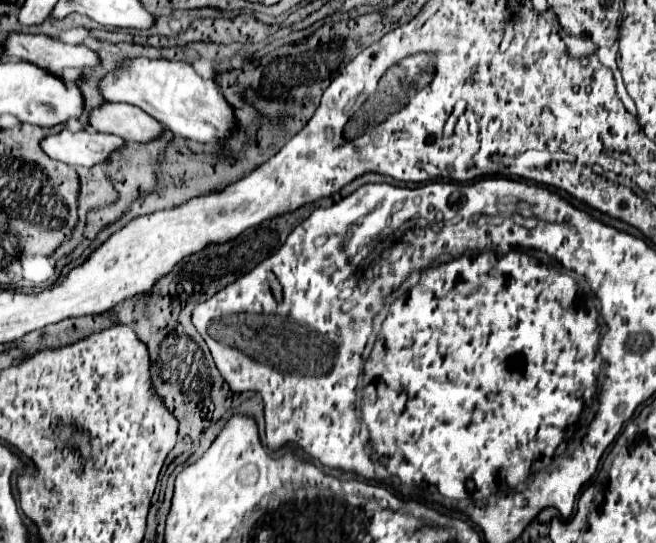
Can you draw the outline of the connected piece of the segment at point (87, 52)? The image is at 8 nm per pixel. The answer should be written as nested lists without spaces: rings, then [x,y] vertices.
[[[11,31],[3,43],[5,57],[19,57],[29,61],[41,69],[49,69],[49,73],[57,73],[61,69],[85,69],[99,63],[97,53],[83,45],[65,45],[47,35],[31,35],[31,33],[15,33]]]

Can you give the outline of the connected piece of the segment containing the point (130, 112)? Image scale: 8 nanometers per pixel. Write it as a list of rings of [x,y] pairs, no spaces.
[[[101,103],[89,113],[89,125],[95,131],[113,133],[125,141],[151,141],[163,127],[143,109],[127,103]]]

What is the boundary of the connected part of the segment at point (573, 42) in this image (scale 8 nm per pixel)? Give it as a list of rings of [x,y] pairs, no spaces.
[[[580,35],[579,39],[576,36],[571,36],[568,39],[564,38],[562,40],[567,45],[567,53],[571,58],[579,59],[579,62],[583,63],[583,65],[588,64],[589,57],[595,47],[585,35]]]

